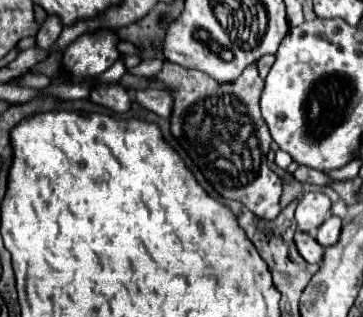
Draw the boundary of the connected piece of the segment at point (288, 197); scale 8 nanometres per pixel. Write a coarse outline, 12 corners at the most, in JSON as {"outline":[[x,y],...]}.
{"outline":[[268,155],[268,165],[280,175],[284,193],[280,207],[300,199],[300,185],[288,171],[274,163],[274,155]]}

